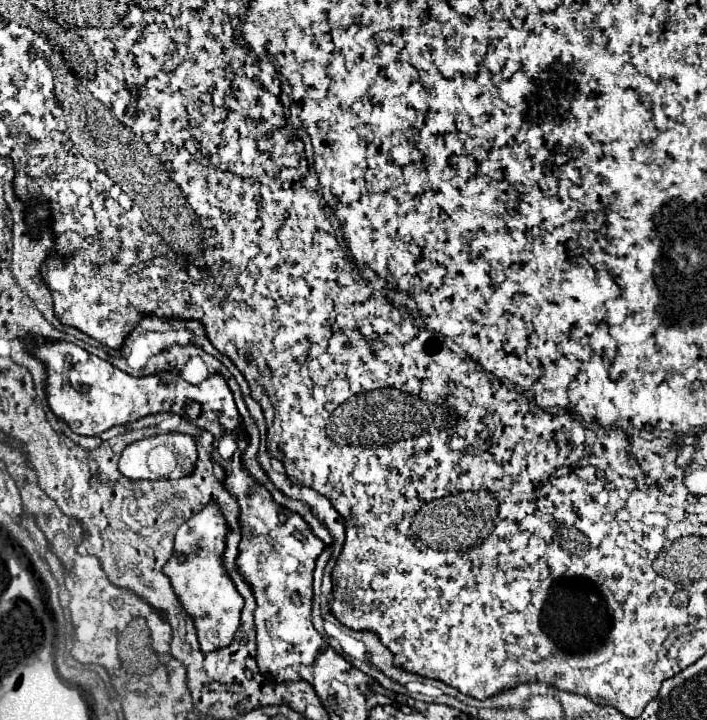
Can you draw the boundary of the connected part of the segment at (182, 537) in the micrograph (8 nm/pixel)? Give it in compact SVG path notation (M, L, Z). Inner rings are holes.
M201 527L201 531L177 531L175 535L175 553L165 565L165 575L171 579L171 585L185 607L185 611L193 617L197 627L197 637L201 651L215 651L221 647L227 647L233 641L233 635L239 627L241 609L243 609L243 597L239 595L235 583L231 581L229 573L223 567L223 551L225 551L225 539L227 539L229 527Z

